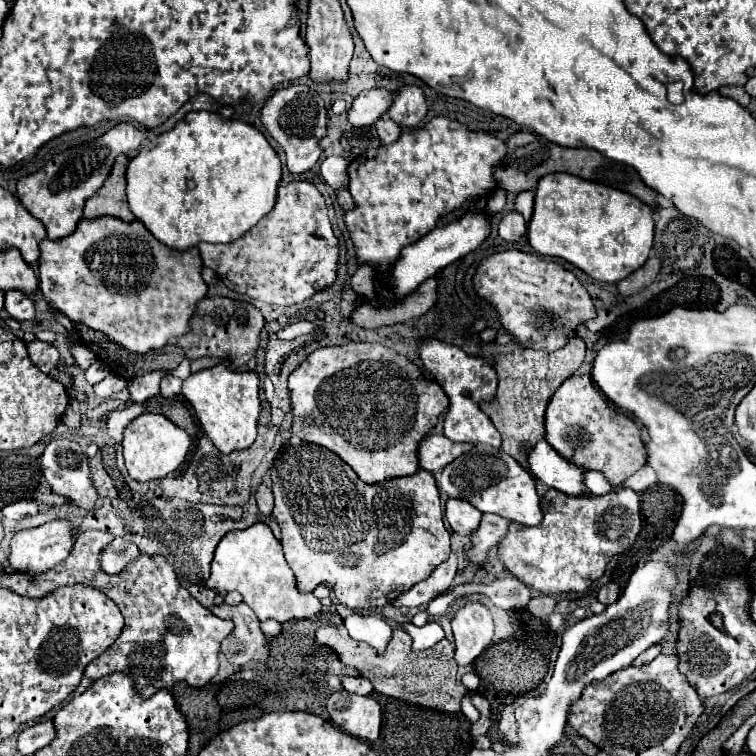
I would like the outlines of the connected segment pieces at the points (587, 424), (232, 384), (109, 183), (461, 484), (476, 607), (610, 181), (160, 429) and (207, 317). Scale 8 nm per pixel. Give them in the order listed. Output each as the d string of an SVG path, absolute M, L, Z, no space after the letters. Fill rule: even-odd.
M572 376L554 392L546 410L546 440L574 464L586 470L602 470L610 484L622 484L646 464L640 428L606 400L590 376Z
M224 364L190 374L182 384L182 394L192 404L202 430L212 440L212 444L230 454L234 450L244 450L256 440L256 424L260 414L258 396L258 376L256 372L232 372Z
M120 154L110 170L110 176L102 184L102 188L90 196L84 204L84 218L100 218L100 216L114 216L124 222L134 222L134 214L126 202L126 164L128 158Z
M476 444L470 452L450 462L438 476L438 488L448 498L466 500L480 512L498 514L512 522L536 526L542 518L540 494L536 490L534 478L512 456L486 444Z
M466 602L452 618L452 632L458 666L472 664L488 648L494 634L490 610L482 602Z
M538 138L534 144L526 144L522 148L516 148L510 154L506 154L506 158L500 162L498 168L494 168L494 178L496 178L496 184L498 188L506 190L506 192L524 192L524 190L534 190L538 180L544 176L544 174L552 174L552 172L566 172L566 174L574 174L574 176L580 176L584 180L592 180L592 182L598 182L604 184L604 186L612 186L612 188L618 188L618 190L624 190L636 198L640 198L642 202L646 202L648 206L656 208L656 192L650 190L642 180L640 176L636 174L636 170L628 164L620 164L620 162L614 162L606 156L602 156L600 152L596 150L590 150L590 148L564 148L564 146L558 146L558 144L552 144L544 138Z
M140 414L134 418L126 428L124 428L124 460L130 478L138 482L148 482L148 480L160 480L174 472L186 458L190 450L190 436L174 426L166 416L160 414Z
M208 296L198 302L198 308L190 320L190 332L178 338L178 346L186 352L190 360L202 356L226 358L234 368L242 368L256 352L260 342L260 332L264 328L262 312L250 302L232 300L224 296Z

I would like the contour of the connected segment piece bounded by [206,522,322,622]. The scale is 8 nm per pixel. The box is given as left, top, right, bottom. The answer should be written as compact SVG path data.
M262 522L246 530L228 532L220 540L214 552L206 586L220 594L232 590L240 592L242 600L258 614L262 622L268 618L274 618L278 622L288 622L294 618L312 618L322 610L322 604L314 594L302 594L296 590L296 578L284 560L282 544L274 538L270 526Z

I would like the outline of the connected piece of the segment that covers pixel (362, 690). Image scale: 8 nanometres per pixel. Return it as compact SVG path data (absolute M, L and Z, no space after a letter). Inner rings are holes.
M362 676L342 678L342 686L344 686L344 690L354 692L354 694L362 694L362 696L372 694L372 684L370 684L366 678L362 678Z

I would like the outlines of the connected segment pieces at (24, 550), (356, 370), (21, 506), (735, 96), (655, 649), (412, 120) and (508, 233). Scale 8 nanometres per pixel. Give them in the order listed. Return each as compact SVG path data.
M52 520L52 522L46 522L38 528L16 532L12 542L10 542L8 566L14 572L22 572L22 574L44 574L44 572L48 572L50 568L60 564L68 556L68 552L72 550L72 532L74 530L68 524L68 520Z
M348 342L344 346L330 346L330 348L316 348L312 354L308 354L308 358L290 374L288 378L288 390L290 390L290 402L292 402L292 432L312 444L320 444L322 448L332 450L334 454L338 454L356 474L362 482L366 484L378 484L382 480L392 480L392 478L400 478L400 476L410 476L414 472L418 472L418 444L422 442L422 438L438 424L438 416L448 408L448 396L444 394L444 390L438 386L438 382L434 382L432 378L424 376L422 370L408 360L406 356L398 354L392 348L380 346L380 344L368 344L368 342Z
M18 500L18 502L12 502L12 504L2 508L4 518L10 518L10 520L20 520L24 516L34 516L36 512L38 512L36 500Z
M724 86L724 88L720 88L718 90L722 96L726 96L726 98L732 98L732 100L736 100L740 106L748 106L750 104L750 96L748 96L748 92L742 88L742 86Z
M654 644L654 646L650 646L648 650L644 650L644 652L642 652L642 654L640 654L640 656L638 656L638 658L636 658L632 664L634 664L634 666L648 664L648 662L652 662L652 660L654 660L654 658L656 658L660 652L662 652L662 646L660 646L660 644Z
M404 86L394 96L396 98L388 110L388 116L400 126L418 126L428 112L424 92L418 86Z
M512 210L508 214L504 214L498 222L498 234L506 240L506 242L516 242L518 238L522 238L526 234L526 220L522 218L520 212Z

